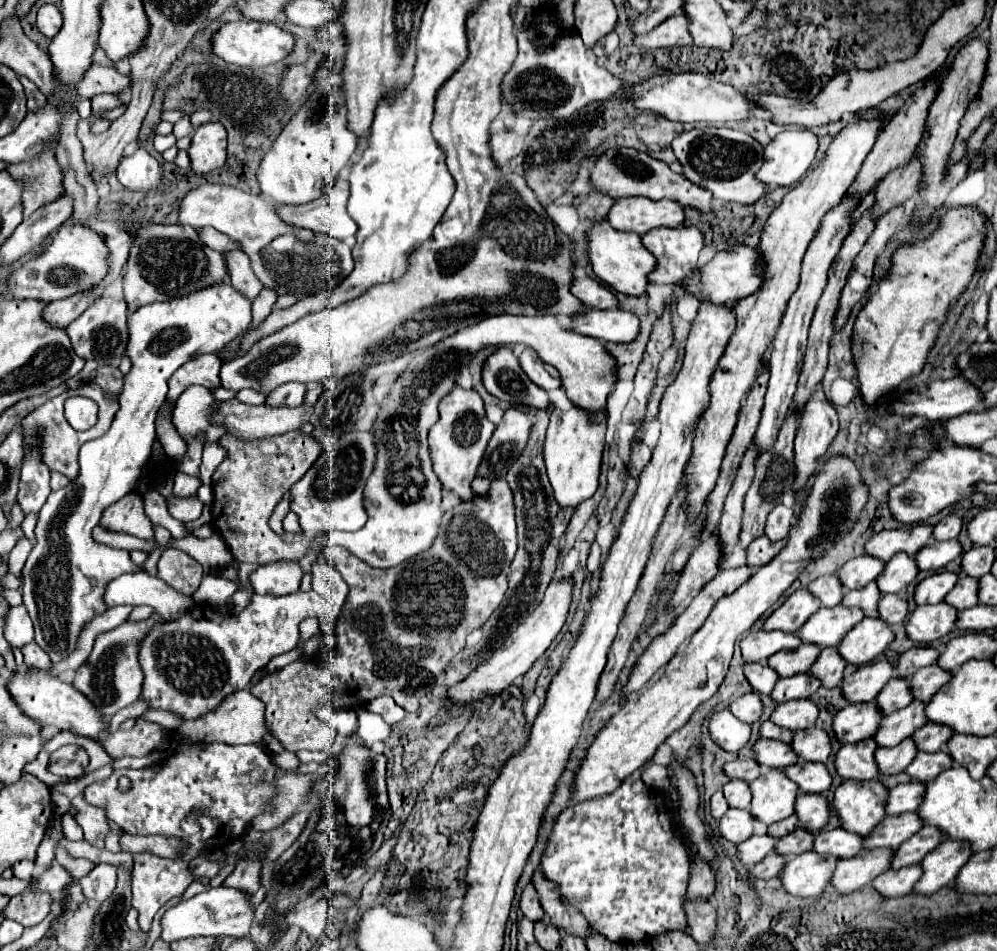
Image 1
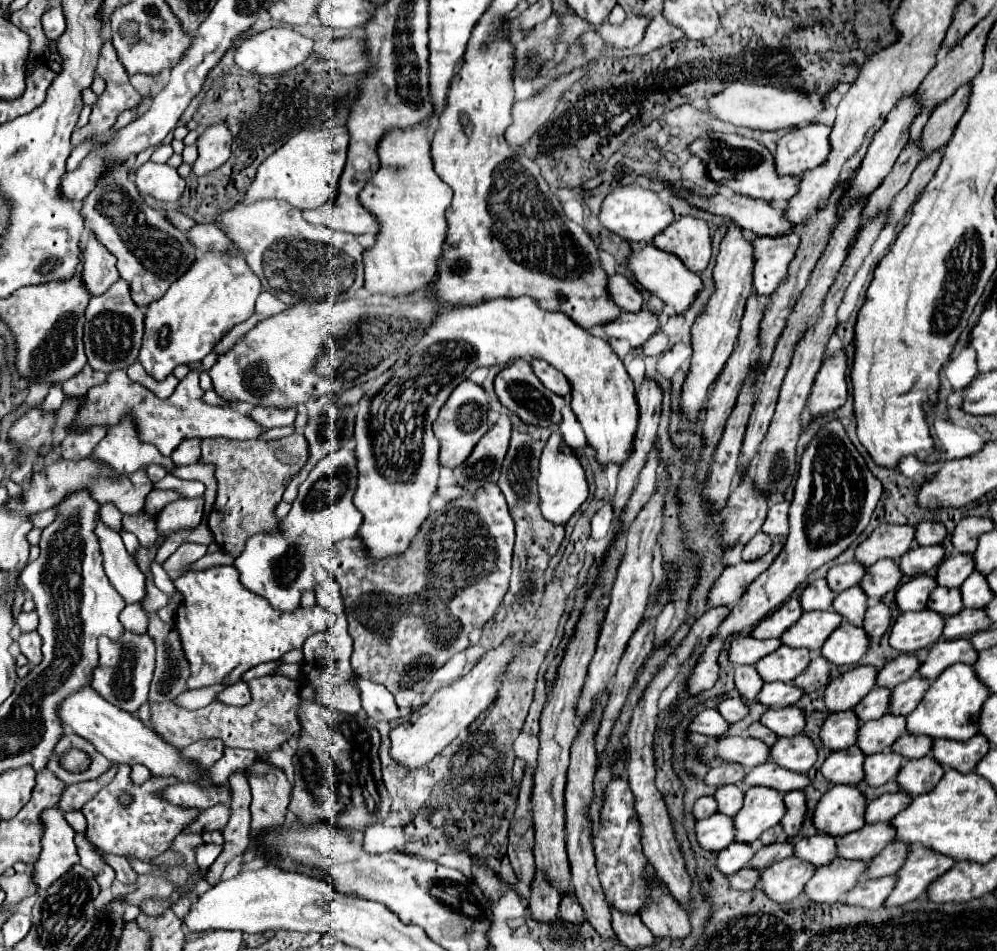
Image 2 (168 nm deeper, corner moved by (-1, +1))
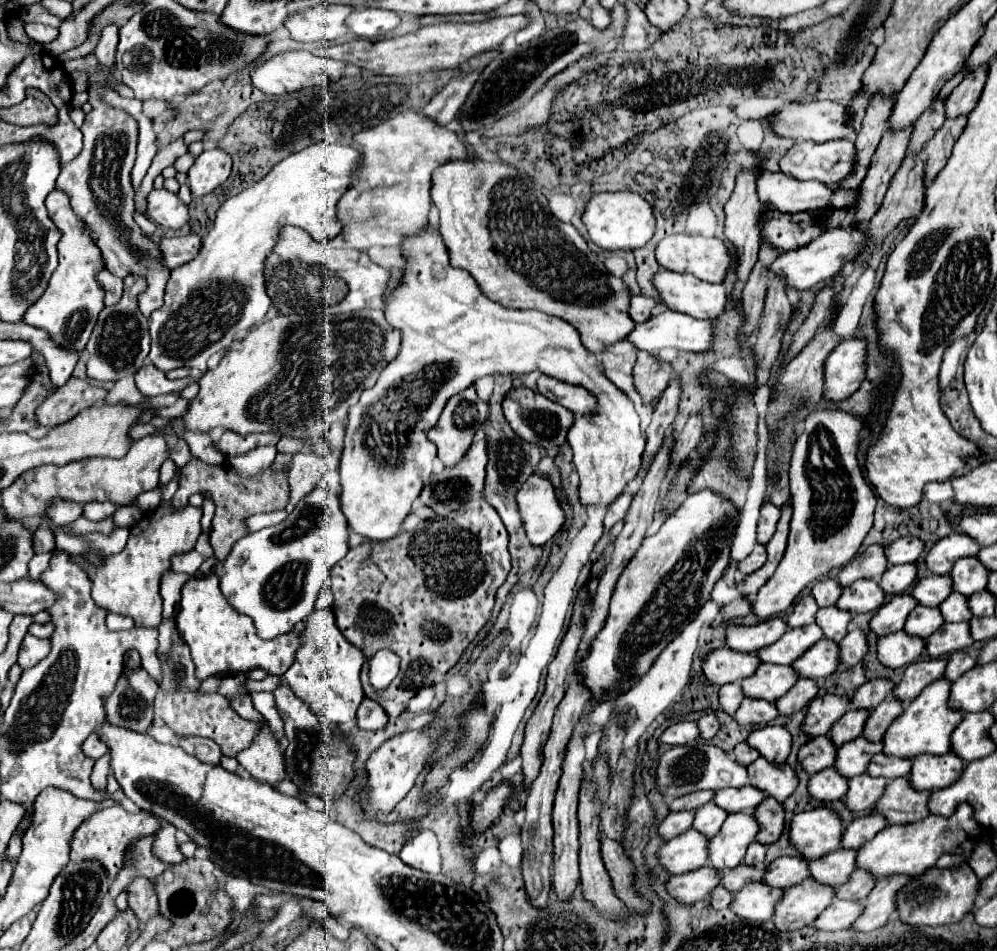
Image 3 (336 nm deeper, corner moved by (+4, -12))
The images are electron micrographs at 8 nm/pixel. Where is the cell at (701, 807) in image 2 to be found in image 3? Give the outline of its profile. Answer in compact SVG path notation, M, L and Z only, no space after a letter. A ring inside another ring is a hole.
M669 812L669 816L657 826L657 834L663 842L671 840L673 836L679 836L681 832L689 830L693 822L693 812Z

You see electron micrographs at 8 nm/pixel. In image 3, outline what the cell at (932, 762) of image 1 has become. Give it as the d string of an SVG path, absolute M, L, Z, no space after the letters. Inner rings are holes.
M895 778L885 786L885 794L875 806L875 812L885 816L887 824L913 824L929 816L929 794L911 788L907 778Z

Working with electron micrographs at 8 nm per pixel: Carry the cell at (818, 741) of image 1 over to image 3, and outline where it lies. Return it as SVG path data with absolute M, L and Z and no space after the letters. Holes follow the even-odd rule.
M757 758L753 764L749 764L747 776L751 786L759 788L777 802L783 802L797 788L797 776L787 764L769 764L765 758Z

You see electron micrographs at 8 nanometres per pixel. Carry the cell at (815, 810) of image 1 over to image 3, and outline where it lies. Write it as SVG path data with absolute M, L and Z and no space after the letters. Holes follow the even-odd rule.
M765 798L753 810L753 816L759 822L759 832L757 832L755 840L765 846L773 844L783 832L783 818L785 818L783 806L779 802L775 802L773 798Z

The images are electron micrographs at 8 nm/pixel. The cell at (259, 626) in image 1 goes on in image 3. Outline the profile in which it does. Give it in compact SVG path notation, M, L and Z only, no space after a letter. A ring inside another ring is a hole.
M215 574L195 576L183 584L179 610L175 614L175 624L191 648L193 662L197 666L197 678L205 680L215 674L235 674L249 672L253 668L263 668L269 674L281 676L293 664L293 652L299 644L299 632L289 632L279 638L261 640L255 632L253 620L249 616L237 614L219 590L219 578Z

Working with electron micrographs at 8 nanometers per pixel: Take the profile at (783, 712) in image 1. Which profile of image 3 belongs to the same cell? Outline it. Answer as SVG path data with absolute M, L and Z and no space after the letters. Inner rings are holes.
M763 726L749 734L747 744L751 744L767 762L783 764L791 752L791 734L783 726Z

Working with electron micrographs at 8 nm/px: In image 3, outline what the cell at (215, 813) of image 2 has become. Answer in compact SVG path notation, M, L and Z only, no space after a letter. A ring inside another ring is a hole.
M153 836L139 838L133 848L131 856L123 860L123 870L117 874L117 878L111 882L111 890L115 890L115 896L119 896L125 890L125 884L137 876L145 876L149 880L157 878L161 870L165 870L165 864L151 852Z

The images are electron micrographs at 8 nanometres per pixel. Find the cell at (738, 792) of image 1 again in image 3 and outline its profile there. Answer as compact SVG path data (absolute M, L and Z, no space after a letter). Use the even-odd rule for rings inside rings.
M709 802L709 804L695 810L695 818L693 818L691 828L695 828L697 832L701 832L707 838L713 838L719 832L725 818L727 818L727 812L717 808L713 802Z

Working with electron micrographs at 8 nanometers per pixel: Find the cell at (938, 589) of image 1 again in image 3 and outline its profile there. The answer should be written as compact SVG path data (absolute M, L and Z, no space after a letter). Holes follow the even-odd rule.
M897 594L897 596L893 596L871 618L871 622L869 622L871 632L875 632L881 638L881 636L887 636L891 632L903 630L903 624L907 620L909 612L915 606L917 606L917 600L913 600L911 594Z

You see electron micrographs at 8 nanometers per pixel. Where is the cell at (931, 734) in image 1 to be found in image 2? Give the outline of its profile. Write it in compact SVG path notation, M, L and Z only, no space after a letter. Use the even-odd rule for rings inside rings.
M902 735L894 745L892 751L906 755L906 759L918 759L918 757L926 757L930 755L930 747L932 747L934 739L926 739L926 735Z

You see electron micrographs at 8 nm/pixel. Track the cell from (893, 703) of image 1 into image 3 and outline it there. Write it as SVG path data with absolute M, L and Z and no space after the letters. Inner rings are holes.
M865 710L845 712L845 716L841 720L837 720L837 724L833 724L833 728L829 732L833 744L839 748L841 744L845 744L849 740L859 738L863 734L863 726L865 726L867 716L869 716L869 712L865 712Z

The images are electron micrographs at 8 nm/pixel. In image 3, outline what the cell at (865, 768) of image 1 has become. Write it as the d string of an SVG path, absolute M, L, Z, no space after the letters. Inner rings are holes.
M825 768L815 776L811 776L807 790L809 790L809 796L817 802L839 800L847 792L847 778L837 774L835 768Z

